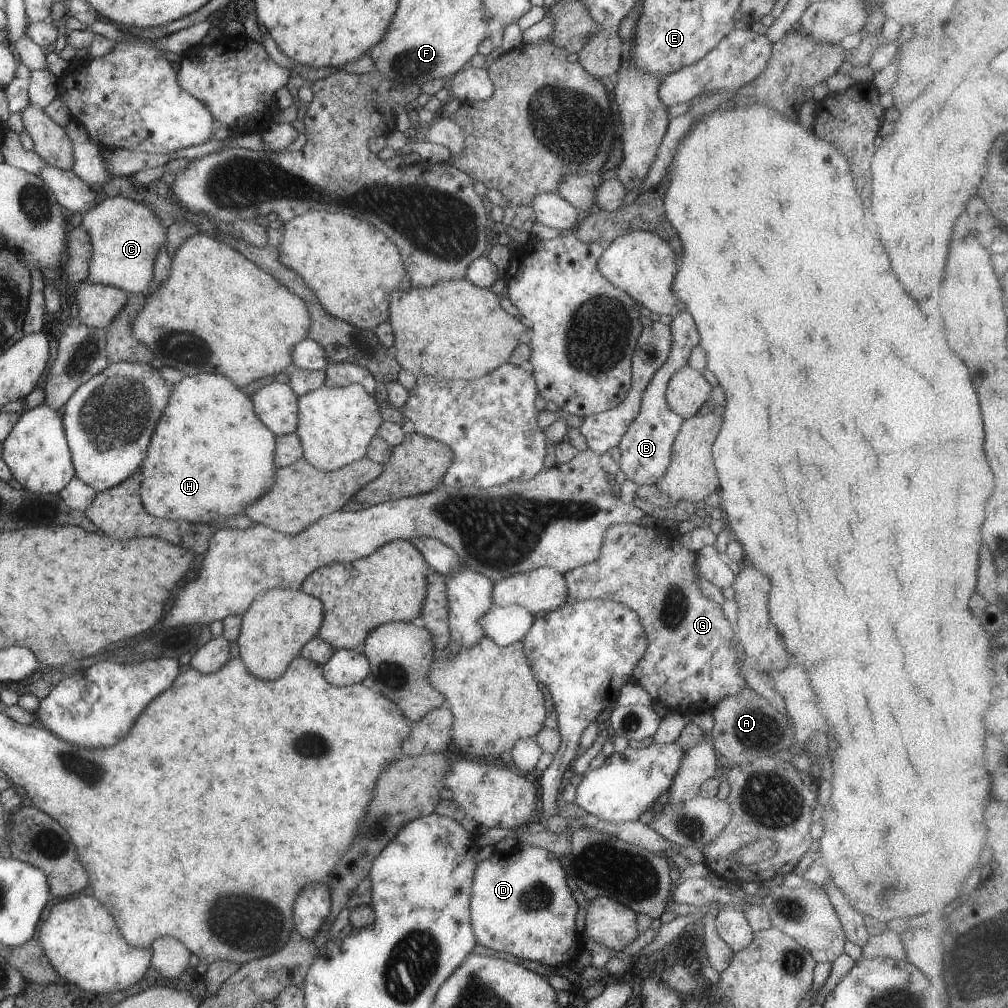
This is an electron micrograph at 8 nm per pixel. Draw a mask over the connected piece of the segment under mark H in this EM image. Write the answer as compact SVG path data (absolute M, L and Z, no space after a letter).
M209 372L185 376L171 386L169 400L161 410L147 458L141 460L139 498L147 514L156 518L187 520L207 524L237 516L241 510L265 494L275 476L273 466L274 435L253 412L249 397L227 378Z

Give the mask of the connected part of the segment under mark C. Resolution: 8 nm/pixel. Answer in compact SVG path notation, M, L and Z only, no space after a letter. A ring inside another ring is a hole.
M113 196L105 198L95 204L93 208L81 212L81 226L85 228L89 236L89 246L91 246L91 258L87 266L87 277L85 280L91 284L99 284L123 290L128 294L145 294L152 280L153 260L161 248L166 248L166 230L161 226L161 222L153 215L153 212L138 202Z

